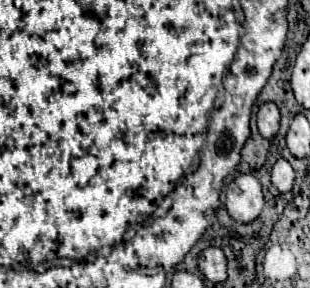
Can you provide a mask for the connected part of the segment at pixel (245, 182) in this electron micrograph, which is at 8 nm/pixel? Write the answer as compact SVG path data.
M251 174L237 176L227 186L225 206L227 206L229 216L241 224L249 224L249 222L257 220L259 214L263 212L263 206L265 206L259 180Z

